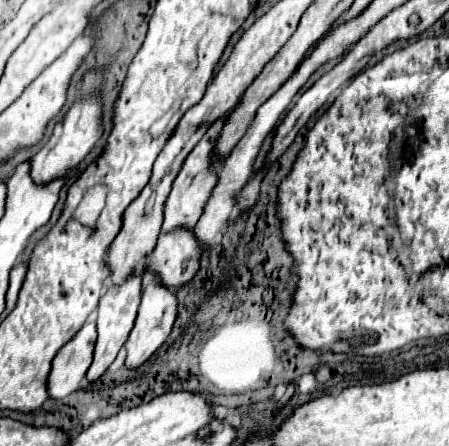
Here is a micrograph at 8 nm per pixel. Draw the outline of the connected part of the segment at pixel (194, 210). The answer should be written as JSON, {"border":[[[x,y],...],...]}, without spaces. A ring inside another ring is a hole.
{"border":[[[221,115],[217,123],[211,123],[207,133],[201,137],[195,149],[187,155],[177,179],[173,181],[173,189],[165,201],[163,231],[175,229],[175,227],[193,229],[197,225],[197,219],[201,219],[201,211],[205,209],[205,199],[209,199],[209,191],[213,189],[213,183],[217,183],[217,171],[213,171],[213,163],[209,163],[209,147],[213,147],[213,139],[217,139],[217,131],[221,131],[221,123],[225,123],[225,115]]]}

